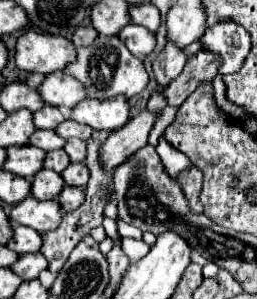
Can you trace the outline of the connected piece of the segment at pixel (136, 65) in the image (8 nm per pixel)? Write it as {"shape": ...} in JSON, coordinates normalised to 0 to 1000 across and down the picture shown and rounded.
{"shape":[[[385,120],[354,154],[300,167],[300,201],[268,214],[261,234],[339,288],[346,328],[440,328],[455,314],[510,328],[549,314],[580,274],[556,207],[533,201],[455,120]]]}

